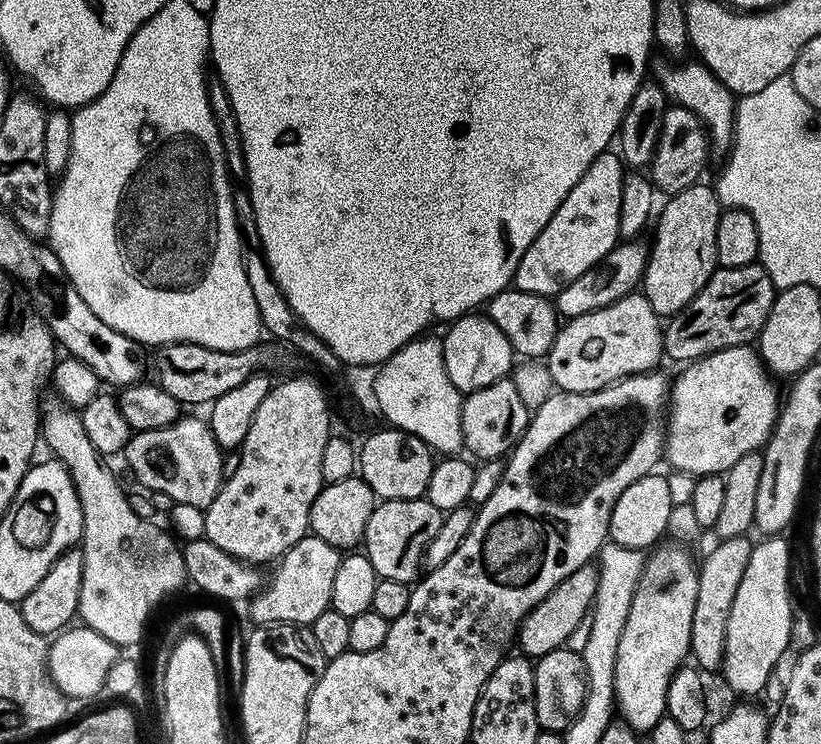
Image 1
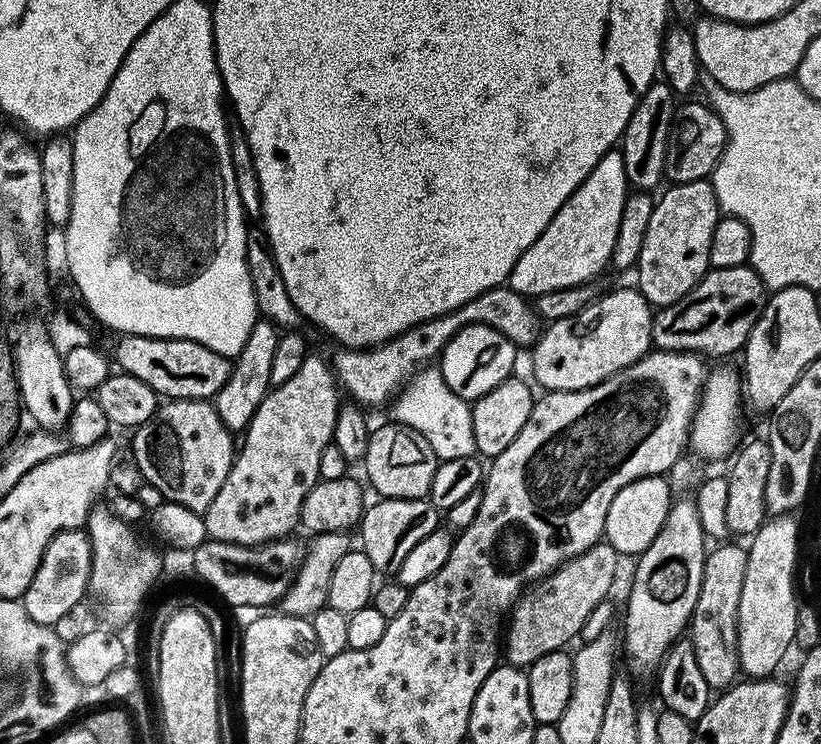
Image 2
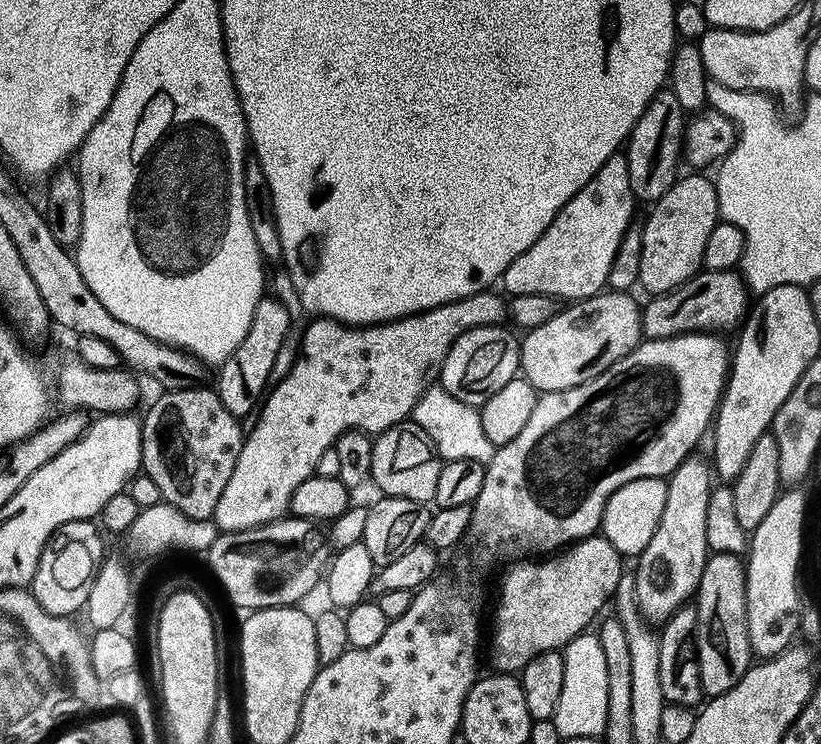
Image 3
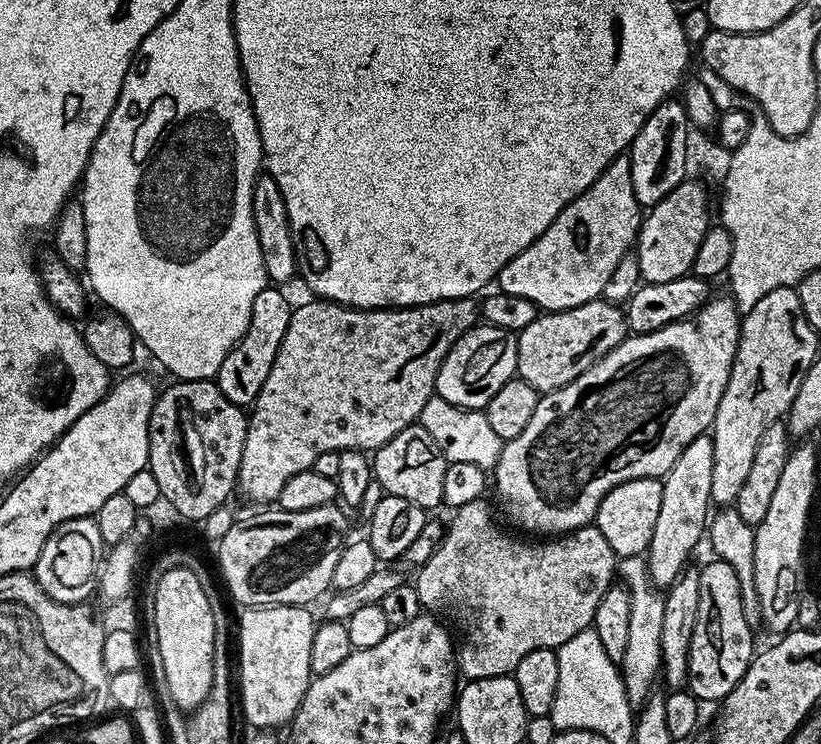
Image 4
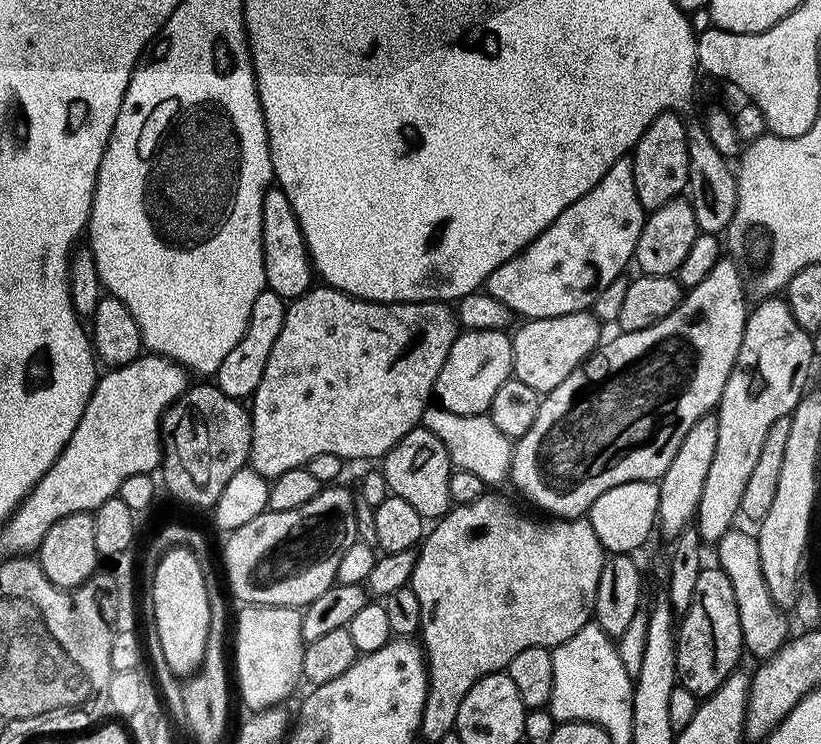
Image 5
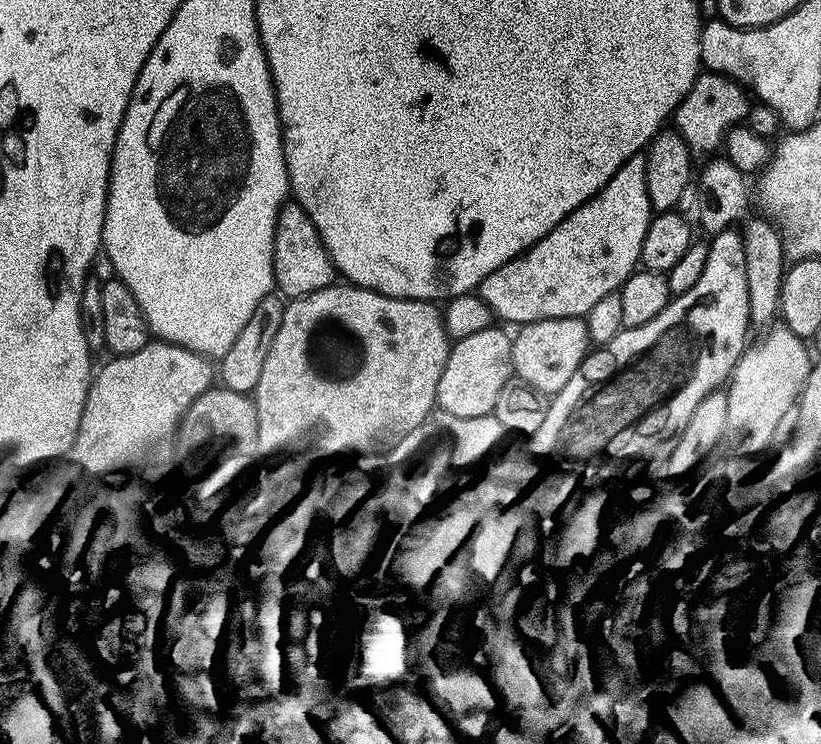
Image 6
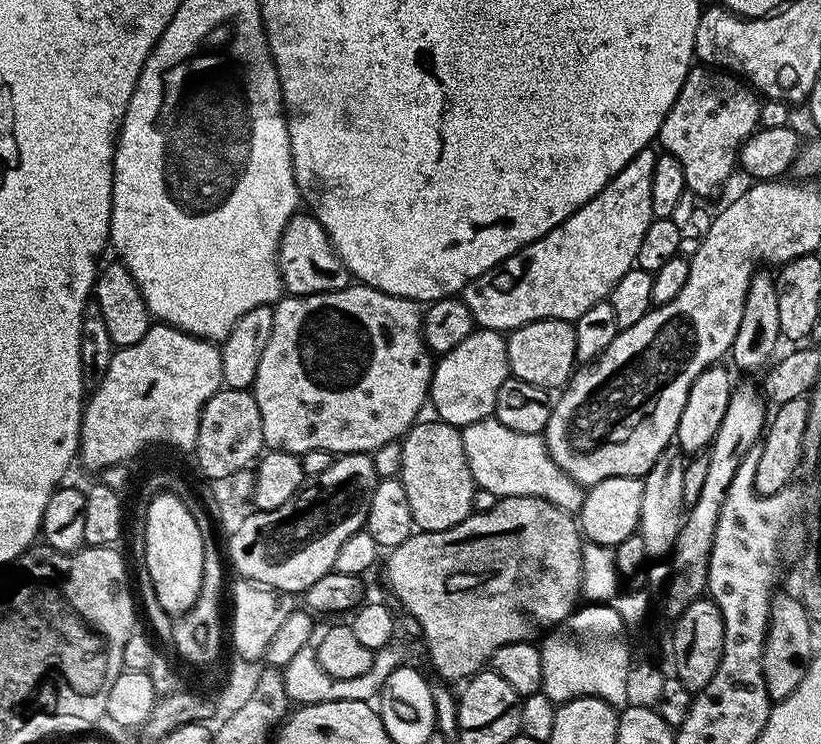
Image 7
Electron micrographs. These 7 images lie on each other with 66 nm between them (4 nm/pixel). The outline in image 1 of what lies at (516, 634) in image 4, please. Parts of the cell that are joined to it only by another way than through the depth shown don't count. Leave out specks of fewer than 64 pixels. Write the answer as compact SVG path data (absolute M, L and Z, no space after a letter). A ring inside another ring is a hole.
M591 563L582 565L574 574L570 574L561 582L533 612L528 613L518 633L518 648L525 657L539 658L550 654L550 650L563 648L568 640L585 623L596 603L596 587L598 586L599 571Z

